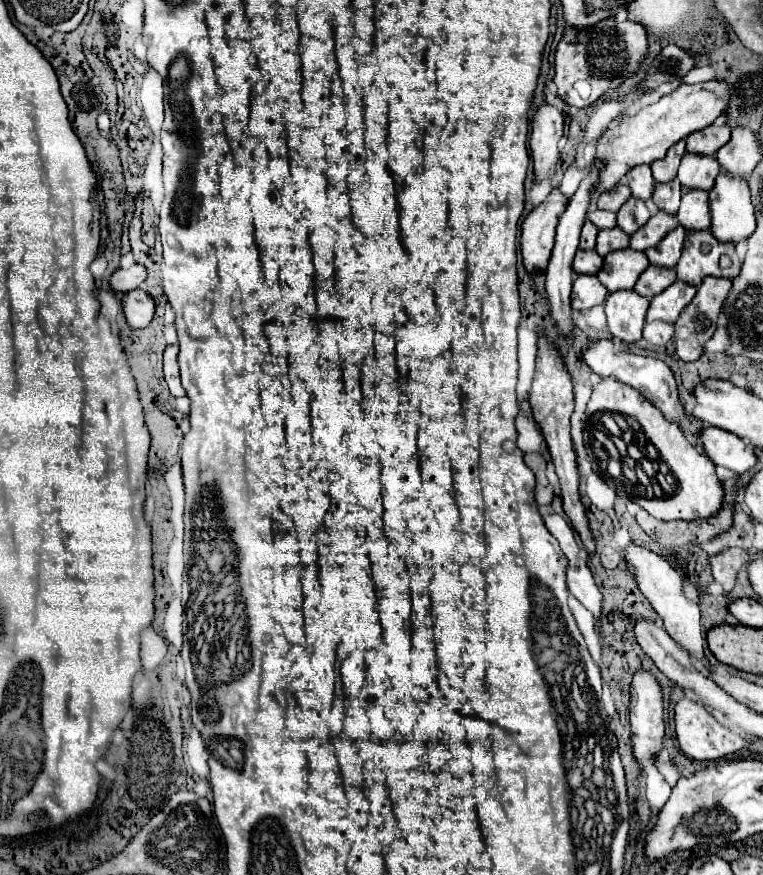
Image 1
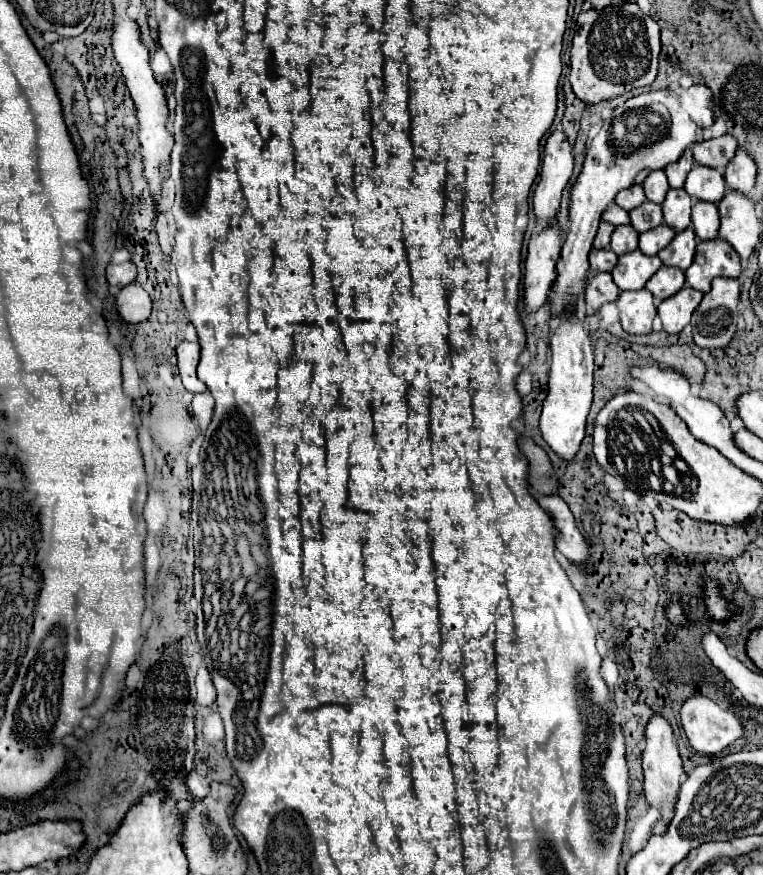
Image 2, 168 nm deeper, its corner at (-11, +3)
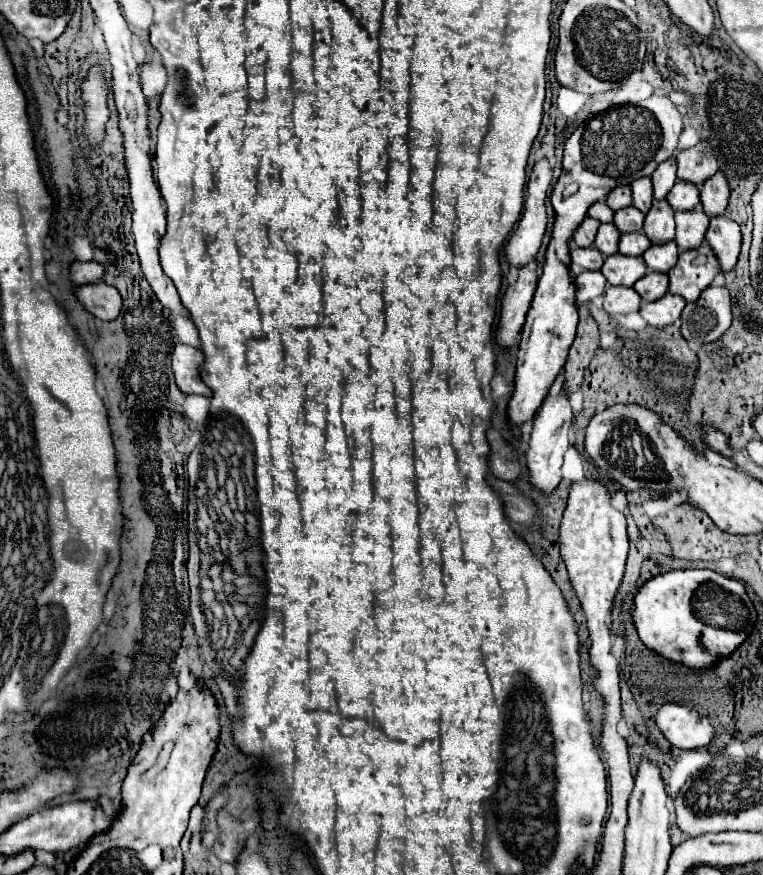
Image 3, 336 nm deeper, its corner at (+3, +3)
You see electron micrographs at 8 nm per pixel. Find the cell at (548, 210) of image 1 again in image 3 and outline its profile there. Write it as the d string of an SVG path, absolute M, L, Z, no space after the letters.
M529 265L525 271L519 271L519 279L507 287L501 299L501 319L495 339L505 349L517 349L517 339L525 323L525 315L531 307L531 299L537 287L535 267Z

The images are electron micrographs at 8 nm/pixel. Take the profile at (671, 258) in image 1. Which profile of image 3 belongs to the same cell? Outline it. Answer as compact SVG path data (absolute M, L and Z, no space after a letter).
M671 241L671 243L665 243L665 245L651 245L643 259L645 259L645 265L649 267L649 271L657 271L657 273L667 273L669 269L675 267L677 263L677 245Z

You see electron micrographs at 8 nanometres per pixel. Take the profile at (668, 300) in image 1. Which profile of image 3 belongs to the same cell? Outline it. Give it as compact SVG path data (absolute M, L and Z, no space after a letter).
M667 293L659 301L641 305L639 313L649 325L665 327L665 325L671 325L675 319L681 317L683 307L685 307L685 299L681 299L681 297L673 295L673 293Z

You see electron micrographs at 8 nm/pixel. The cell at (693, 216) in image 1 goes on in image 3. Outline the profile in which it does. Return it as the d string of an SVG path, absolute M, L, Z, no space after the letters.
M699 209L679 211L675 213L675 223L677 223L675 243L681 251L689 251L697 249L703 243L705 231L709 227L709 217Z

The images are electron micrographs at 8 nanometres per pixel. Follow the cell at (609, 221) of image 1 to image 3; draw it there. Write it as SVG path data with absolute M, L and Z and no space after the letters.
M603 201L593 203L593 205L589 207L587 215L593 217L593 219L597 219L597 221L601 221L601 223L609 223L609 221L613 221L613 211L611 211L611 209L607 207L607 203L603 203Z

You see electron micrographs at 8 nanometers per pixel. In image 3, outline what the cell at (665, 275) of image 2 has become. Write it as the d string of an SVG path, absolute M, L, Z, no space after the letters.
M647 273L641 281L637 281L633 287L641 295L643 301L657 301L667 293L667 275L661 273Z

